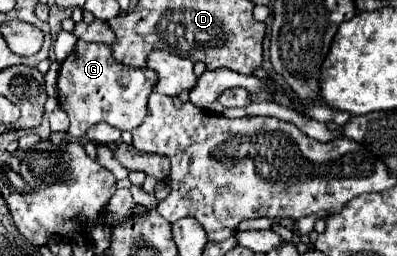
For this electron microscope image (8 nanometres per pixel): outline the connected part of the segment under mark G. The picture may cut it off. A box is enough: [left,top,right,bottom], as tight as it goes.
[58,39,156,139]

